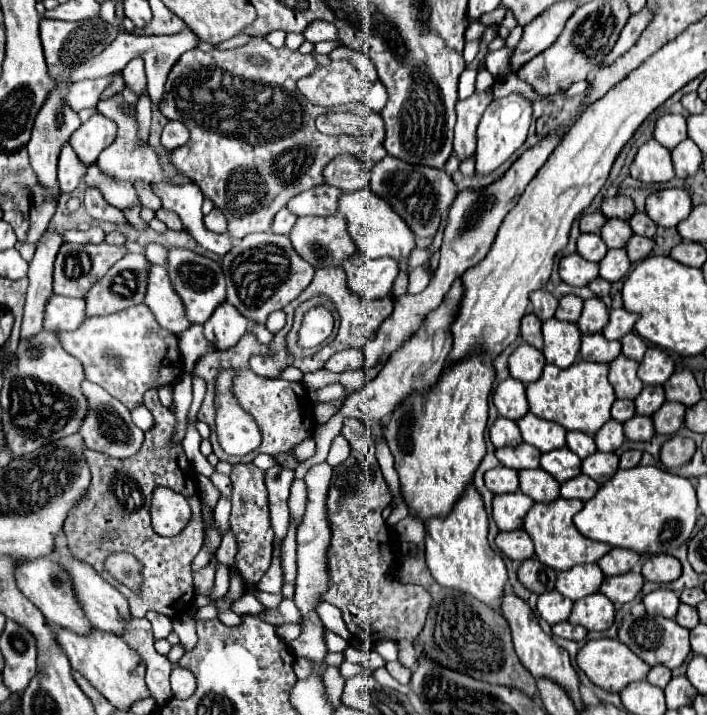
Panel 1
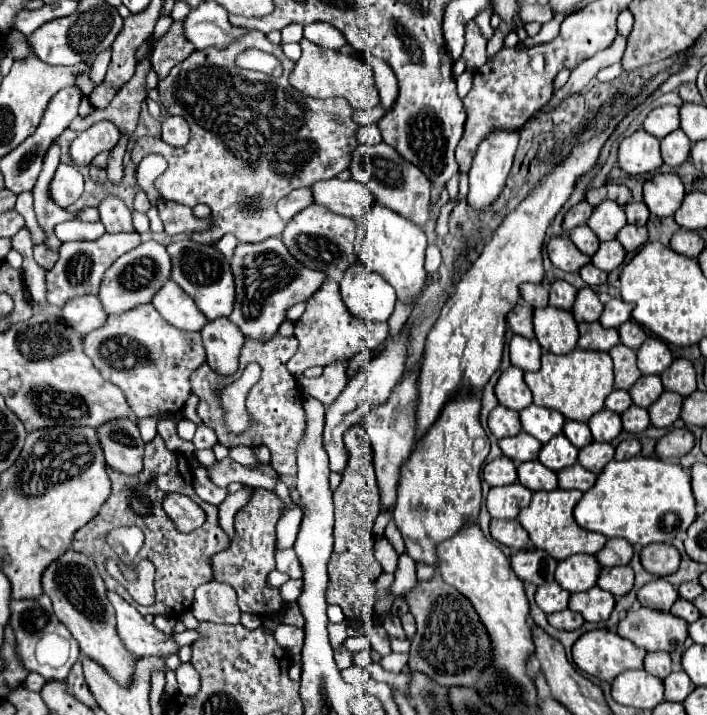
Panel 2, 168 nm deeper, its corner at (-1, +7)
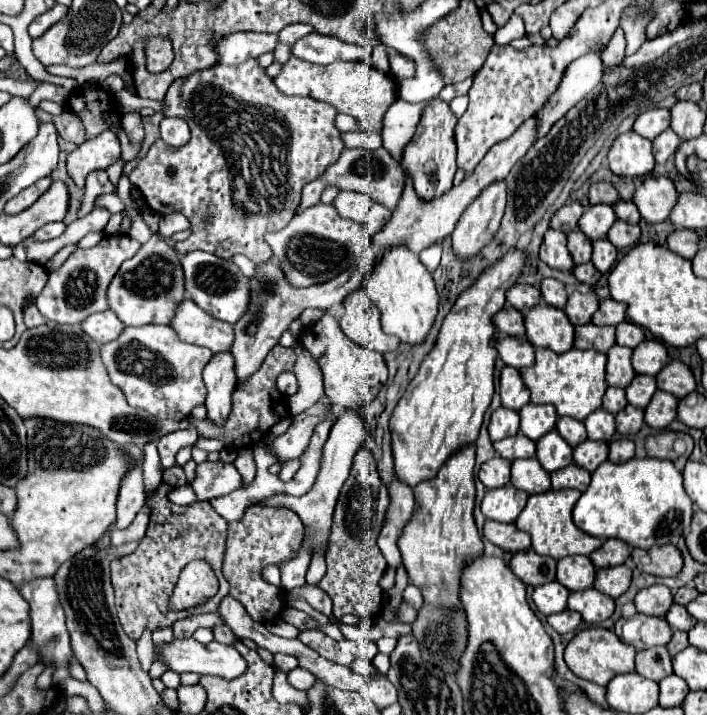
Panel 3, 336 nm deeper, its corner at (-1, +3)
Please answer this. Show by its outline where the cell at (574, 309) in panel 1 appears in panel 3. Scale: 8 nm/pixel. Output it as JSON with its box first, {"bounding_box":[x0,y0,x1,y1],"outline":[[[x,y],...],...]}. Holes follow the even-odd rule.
{"bounding_box":[540,279,568,309],"outline":[[[544,279],[544,281],[540,283],[540,293],[542,293],[544,303],[548,303],[548,305],[552,305],[552,307],[562,309],[562,307],[566,305],[568,291],[566,291],[564,283],[560,283],[558,279]]]}

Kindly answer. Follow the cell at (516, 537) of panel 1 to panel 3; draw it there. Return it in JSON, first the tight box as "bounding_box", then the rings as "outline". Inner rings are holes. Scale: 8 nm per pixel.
{"bounding_box":[484,521,530,553],"outline":[[[486,521],[484,523],[484,537],[510,553],[530,549],[530,535],[520,531],[514,523],[508,525],[508,523],[498,523],[498,521]]]}

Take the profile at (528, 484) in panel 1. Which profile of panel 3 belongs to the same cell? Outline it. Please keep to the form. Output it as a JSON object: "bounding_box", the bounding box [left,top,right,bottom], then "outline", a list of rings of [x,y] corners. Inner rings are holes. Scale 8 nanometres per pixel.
{"bounding_box":[512,459,550,493],"outline":[[[538,459],[512,461],[512,485],[526,493],[544,493],[550,489],[550,473],[542,469]]]}

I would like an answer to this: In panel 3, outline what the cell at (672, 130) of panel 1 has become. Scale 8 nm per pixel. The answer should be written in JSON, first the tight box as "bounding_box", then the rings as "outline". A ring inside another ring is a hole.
{"bounding_box":[632,109,670,139],"outline":[[[650,109],[634,121],[632,129],[646,139],[654,139],[668,127],[670,127],[670,111],[668,109]]]}

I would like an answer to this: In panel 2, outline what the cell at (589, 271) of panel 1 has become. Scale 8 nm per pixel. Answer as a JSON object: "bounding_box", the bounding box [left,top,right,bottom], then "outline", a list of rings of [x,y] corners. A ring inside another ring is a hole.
{"bounding_box":[546,237,590,273],"outline":[[[554,237],[546,245],[546,251],[550,255],[550,261],[554,267],[568,271],[568,273],[578,273],[586,263],[590,263],[590,257],[584,255],[568,237]]]}

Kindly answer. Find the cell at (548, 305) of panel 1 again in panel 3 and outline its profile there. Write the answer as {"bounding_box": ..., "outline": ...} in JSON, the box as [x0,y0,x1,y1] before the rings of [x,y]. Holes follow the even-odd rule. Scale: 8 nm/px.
{"bounding_box":[506,285,540,313],"outline":[[[512,285],[508,291],[506,291],[506,301],[526,313],[528,309],[532,309],[534,305],[540,303],[540,289],[538,287],[532,287],[532,285]]]}

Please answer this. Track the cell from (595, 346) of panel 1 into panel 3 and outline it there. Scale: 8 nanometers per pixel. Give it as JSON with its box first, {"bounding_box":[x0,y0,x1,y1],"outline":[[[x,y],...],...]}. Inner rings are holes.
{"bounding_box":[574,323,616,353],"outline":[[[594,323],[576,327],[576,337],[574,337],[576,349],[596,349],[606,353],[612,345],[616,345],[614,327],[598,327]]]}

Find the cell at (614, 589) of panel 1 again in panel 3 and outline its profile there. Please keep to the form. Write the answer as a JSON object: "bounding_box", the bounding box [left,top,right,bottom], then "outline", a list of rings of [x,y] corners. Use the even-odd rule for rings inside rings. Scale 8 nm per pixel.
{"bounding_box":[594,563,632,599],"outline":[[[626,563],[606,567],[606,569],[598,569],[596,579],[594,579],[594,589],[616,599],[628,591],[630,579],[632,579],[632,569]]]}

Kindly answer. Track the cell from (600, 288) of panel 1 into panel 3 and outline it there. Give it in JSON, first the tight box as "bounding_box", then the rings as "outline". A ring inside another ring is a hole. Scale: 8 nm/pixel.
{"bounding_box":[574,263,600,285],"outline":[[[584,263],[584,265],[576,265],[576,267],[574,267],[574,277],[576,277],[580,283],[596,285],[596,281],[600,279],[600,271],[596,271],[596,267],[594,267],[592,263]]]}

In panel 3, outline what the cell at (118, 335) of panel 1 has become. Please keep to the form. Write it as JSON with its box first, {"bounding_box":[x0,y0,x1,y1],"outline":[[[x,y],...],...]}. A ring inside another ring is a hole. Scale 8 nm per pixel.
{"bounding_box":[102,325,212,419],"outline":[[[142,325],[126,327],[120,339],[102,345],[102,363],[112,383],[122,387],[132,407],[144,409],[160,419],[186,419],[190,411],[204,403],[206,387],[202,369],[212,359],[212,351],[184,343],[172,327]]]}

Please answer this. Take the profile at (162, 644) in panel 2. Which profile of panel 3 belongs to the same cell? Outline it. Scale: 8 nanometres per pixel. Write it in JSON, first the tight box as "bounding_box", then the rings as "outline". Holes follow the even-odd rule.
{"bounding_box":[158,639,248,679],"outline":[[[174,639],[172,643],[158,647],[158,655],[168,663],[168,667],[176,673],[198,673],[198,675],[214,675],[222,679],[240,677],[248,663],[246,659],[228,645],[220,645],[216,641],[202,645],[190,639]]]}

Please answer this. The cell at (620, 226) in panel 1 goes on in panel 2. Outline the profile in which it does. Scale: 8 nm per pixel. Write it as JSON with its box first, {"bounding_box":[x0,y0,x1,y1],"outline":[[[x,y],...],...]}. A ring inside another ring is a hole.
{"bounding_box":[586,201,626,241],"outline":[[[604,201],[594,209],[586,225],[598,235],[600,241],[612,241],[626,225],[626,213],[614,201]]]}

